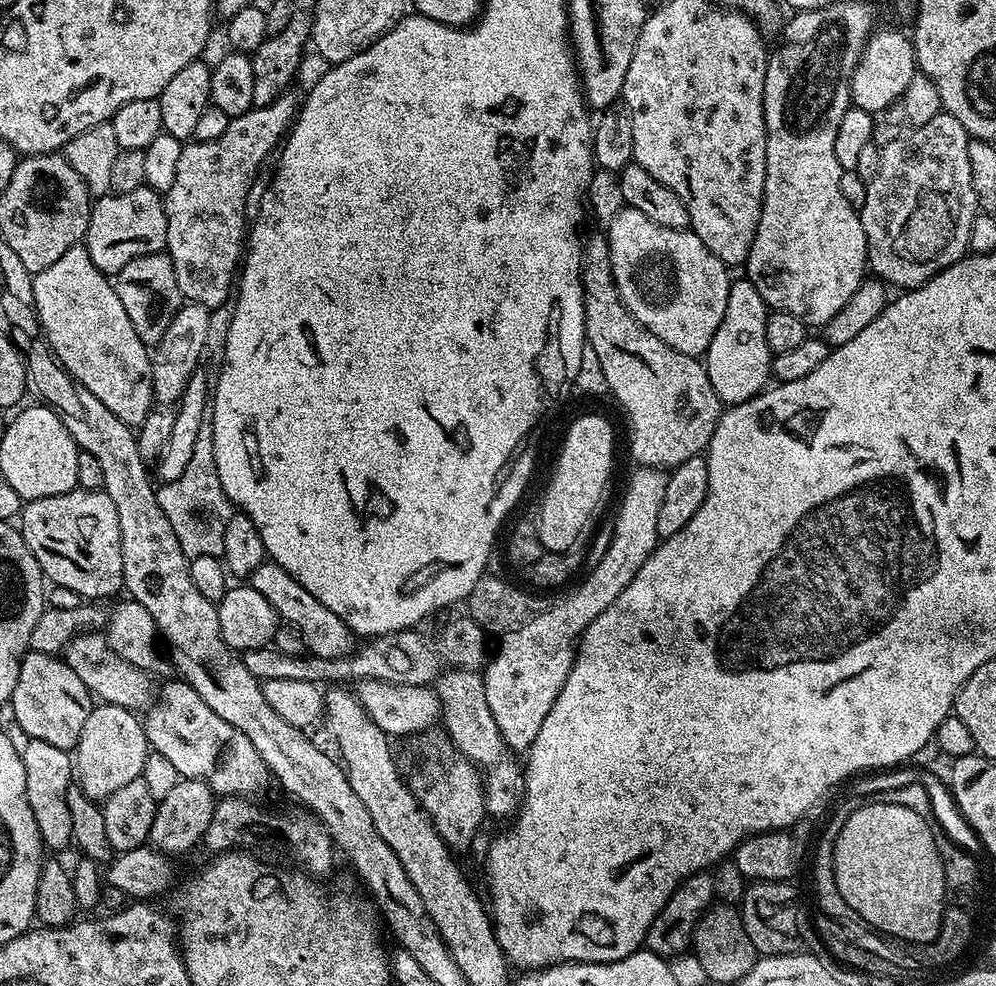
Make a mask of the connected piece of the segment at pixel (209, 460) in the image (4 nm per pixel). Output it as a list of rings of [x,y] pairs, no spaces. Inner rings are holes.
[[[204,423],[198,430],[198,438],[194,441],[194,451],[186,470],[174,482],[161,483],[156,488],[158,506],[162,506],[162,514],[174,526],[174,534],[178,538],[178,546],[182,546],[185,556],[218,556],[223,557],[222,534],[224,521],[233,515],[234,506],[228,501],[228,495],[222,491],[222,482],[218,482],[218,466],[214,462],[214,442],[212,441],[212,425]],[[200,512],[213,516],[216,520],[203,520]]]

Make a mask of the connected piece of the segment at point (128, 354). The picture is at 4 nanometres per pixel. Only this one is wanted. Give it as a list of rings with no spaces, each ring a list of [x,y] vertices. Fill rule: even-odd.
[[[83,243],[74,245],[54,266],[46,266],[46,270],[32,276],[32,289],[36,313],[40,319],[40,326],[44,330],[44,337],[60,360],[60,365],[74,377],[80,387],[90,390],[102,406],[108,407],[122,422],[129,426],[139,426],[154,407],[152,395],[152,356],[149,345],[134,334],[134,322],[126,315],[116,293],[116,285],[105,273],[99,272],[90,262],[90,254]]]

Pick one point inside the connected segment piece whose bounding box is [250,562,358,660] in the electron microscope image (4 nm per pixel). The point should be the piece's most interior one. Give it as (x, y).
(325, 635)

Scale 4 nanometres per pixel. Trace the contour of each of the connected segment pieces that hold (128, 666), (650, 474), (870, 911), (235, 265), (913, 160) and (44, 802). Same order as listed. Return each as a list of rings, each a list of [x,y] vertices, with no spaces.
[[[85,630],[73,638],[64,647],[62,659],[68,663],[70,670],[82,678],[82,686],[91,692],[97,701],[114,706],[122,706],[133,710],[147,709],[153,703],[152,680],[149,673],[134,667],[122,654],[114,654],[114,650],[108,645],[107,635],[96,630]]]
[[[637,467],[635,471],[612,524],[612,545],[601,554],[592,573],[561,604],[547,605],[517,632],[503,633],[496,653],[491,653],[482,669],[490,714],[494,714],[504,743],[513,753],[523,753],[538,738],[538,730],[542,730],[542,722],[546,722],[546,714],[550,714],[550,706],[554,706],[554,698],[558,698],[574,666],[581,636],[590,622],[630,586],[634,574],[642,570],[642,562],[652,556],[661,541],[658,510],[666,494],[667,475],[658,468]]]
[[[871,802],[854,809],[836,833],[836,842],[832,846],[832,869],[834,882],[838,882],[842,898],[846,898],[846,906],[863,918],[869,929],[877,928],[896,940],[909,940],[912,946],[929,944],[940,932],[946,907],[944,867],[934,842],[932,825],[914,814],[914,810],[906,806]]]
[[[289,90],[283,92],[274,102],[270,102],[261,108],[252,107],[249,112],[241,116],[231,117],[226,126],[226,130],[218,138],[214,138],[214,142],[202,142],[201,140],[192,140],[184,144],[182,154],[178,154],[178,170],[174,173],[174,186],[170,186],[170,190],[163,193],[162,199],[164,201],[164,209],[166,210],[166,251],[168,257],[174,262],[174,278],[178,282],[178,290],[181,297],[187,303],[201,304],[206,306],[209,310],[229,303],[230,297],[234,292],[234,281],[238,276],[238,269],[242,264],[242,253],[246,248],[246,221],[243,214],[243,206],[246,203],[246,194],[249,193],[255,176],[259,174],[260,169],[265,167],[268,155],[281,143],[282,138],[287,137],[295,119],[296,113],[299,112],[302,103],[301,97],[295,96],[295,91]]]
[[[942,110],[924,126],[913,128],[911,132],[894,138],[894,142],[880,149],[878,174],[867,181],[866,202],[858,211],[868,243],[869,269],[885,284],[897,284],[900,290],[919,288],[951,264],[969,255],[971,227],[978,213],[970,166],[969,139],[962,122]]]
[[[30,740],[23,752],[26,766],[26,798],[30,802],[30,810],[34,810],[34,820],[38,822],[40,838],[45,849],[56,852],[63,850],[67,844],[73,843],[70,826],[70,805],[66,802],[68,789],[74,782],[74,760],[69,753],[58,750],[58,746],[50,746],[50,742]]]

